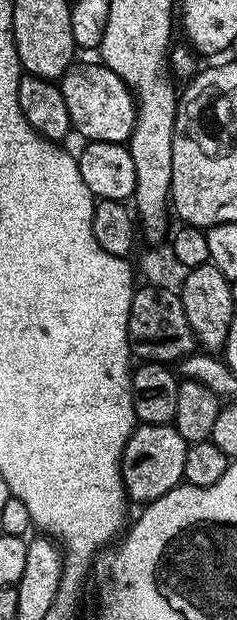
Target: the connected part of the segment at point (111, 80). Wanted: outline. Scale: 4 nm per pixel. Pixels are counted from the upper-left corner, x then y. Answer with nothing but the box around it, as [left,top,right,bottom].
[59,62,137,143]

